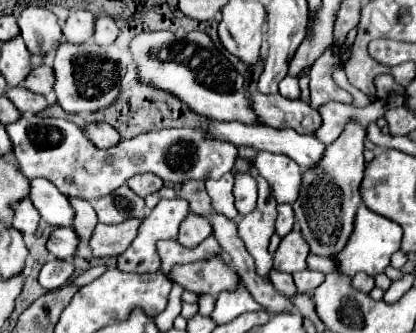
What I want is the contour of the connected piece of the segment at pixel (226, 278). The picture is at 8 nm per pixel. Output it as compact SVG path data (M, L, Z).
M216 257L210 261L174 265L170 273L166 273L166 277L196 295L218 295L224 289L234 289L238 281L238 275L236 271L232 271L228 261Z

